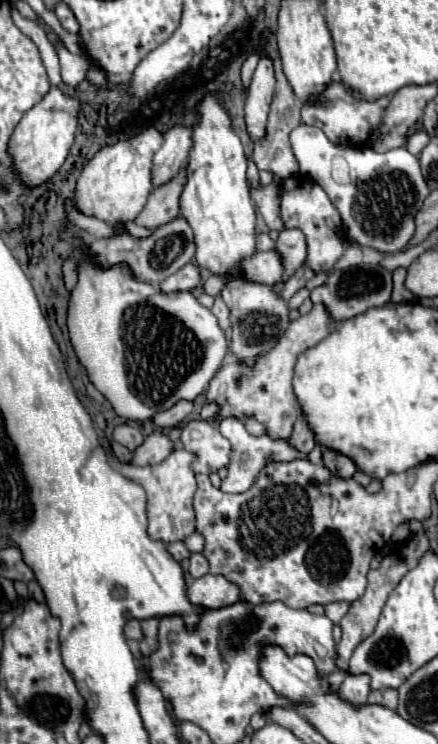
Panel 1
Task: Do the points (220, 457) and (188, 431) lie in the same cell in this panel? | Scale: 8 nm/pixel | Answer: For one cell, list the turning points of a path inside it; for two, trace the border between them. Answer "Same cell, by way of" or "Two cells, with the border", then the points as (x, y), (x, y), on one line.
Same cell, by way of (213, 455), (186, 442)

